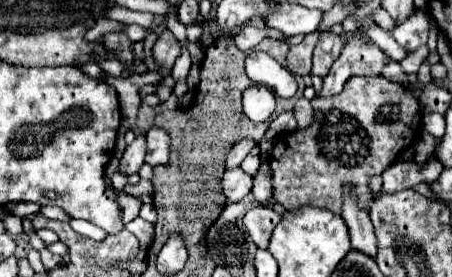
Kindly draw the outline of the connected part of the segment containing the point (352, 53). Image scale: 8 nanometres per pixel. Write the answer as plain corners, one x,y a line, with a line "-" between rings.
358,37
348,39
348,45
332,65
328,77
324,77
324,85
316,95
330,97
340,93
344,83
354,75
380,75
386,61
388,57
374,43
364,43

